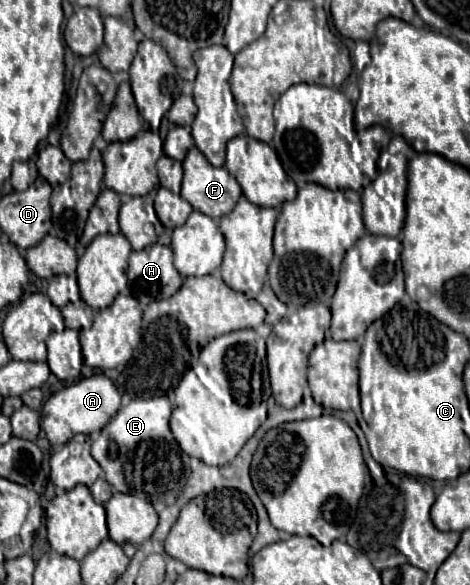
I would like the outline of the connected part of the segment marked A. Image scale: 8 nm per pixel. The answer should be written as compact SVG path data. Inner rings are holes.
M95 374L89 378L79 380L77 384L71 384L59 392L55 392L43 406L41 418L43 418L43 430L47 434L47 440L57 446L69 442L75 434L93 434L107 426L107 422L117 414L121 406L121 394L115 388L115 384L105 374Z

